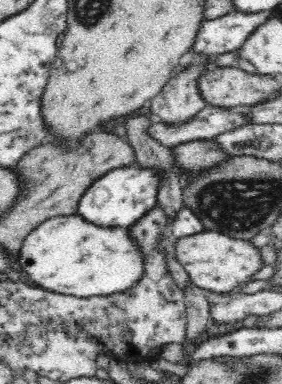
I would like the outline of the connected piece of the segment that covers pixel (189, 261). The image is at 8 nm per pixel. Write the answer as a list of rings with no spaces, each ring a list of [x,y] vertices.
[[[202,231],[187,237],[172,239],[174,257],[194,285],[205,292],[227,293],[235,291],[236,286],[244,285],[258,270],[262,268],[260,252],[244,240],[234,240],[234,237],[214,231]]]

